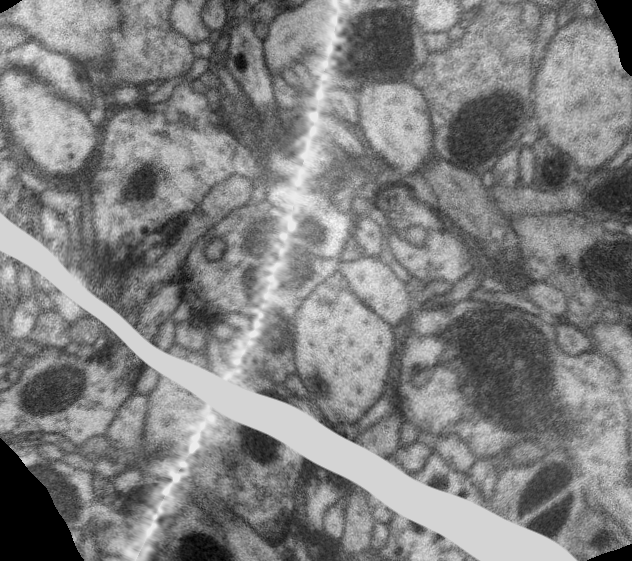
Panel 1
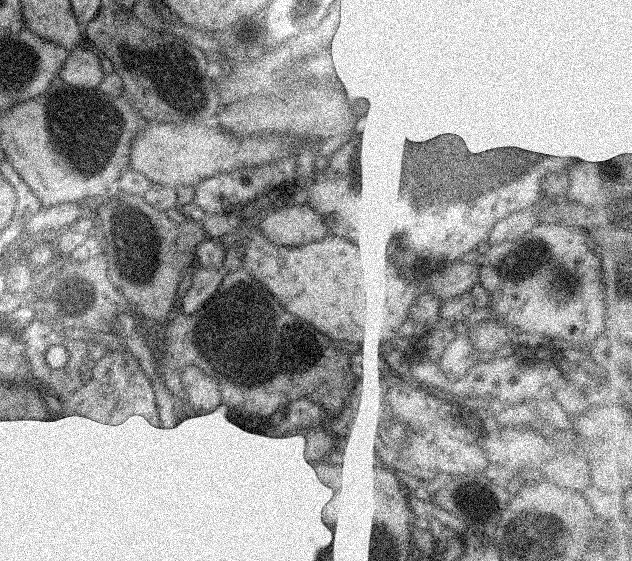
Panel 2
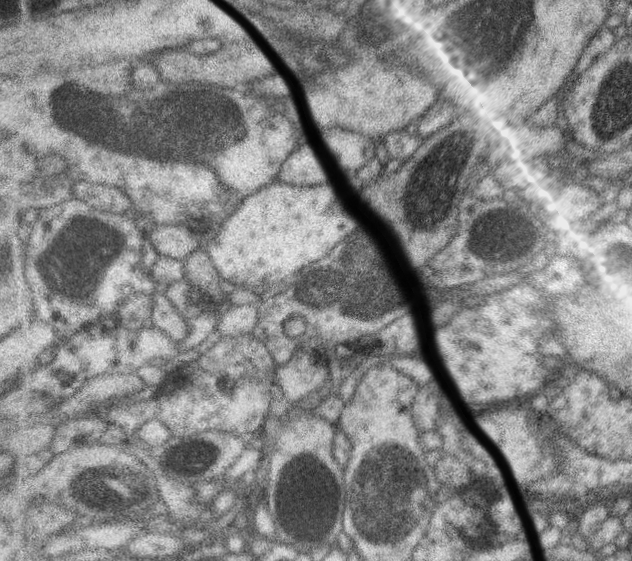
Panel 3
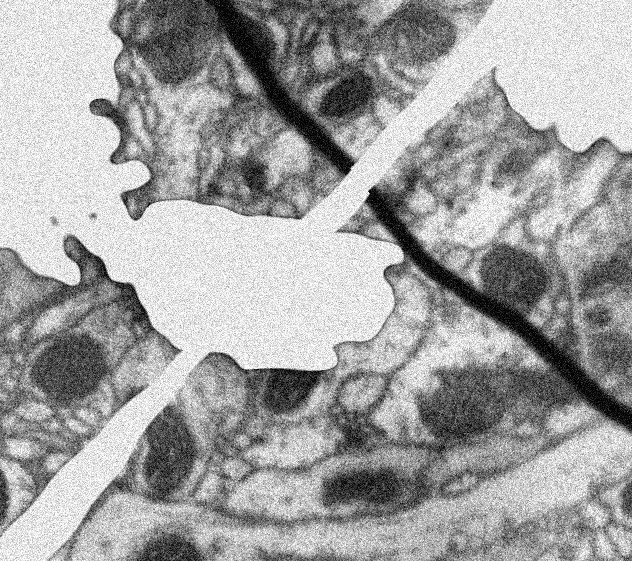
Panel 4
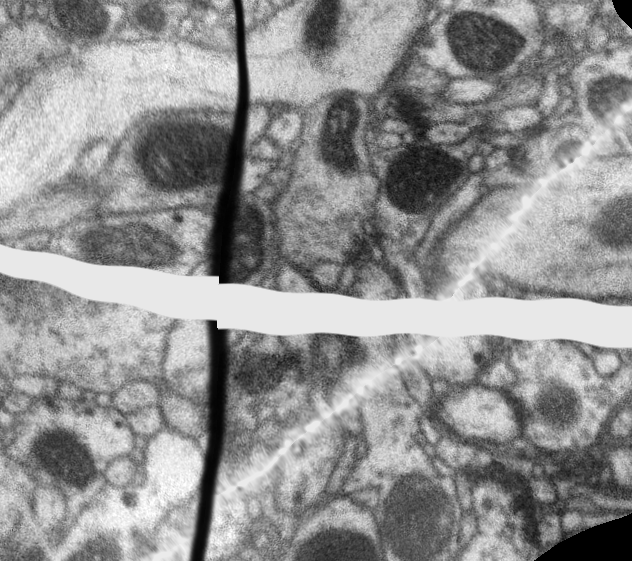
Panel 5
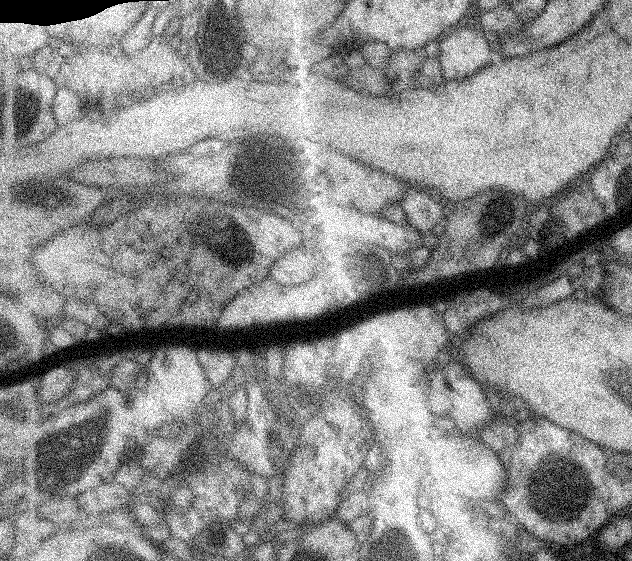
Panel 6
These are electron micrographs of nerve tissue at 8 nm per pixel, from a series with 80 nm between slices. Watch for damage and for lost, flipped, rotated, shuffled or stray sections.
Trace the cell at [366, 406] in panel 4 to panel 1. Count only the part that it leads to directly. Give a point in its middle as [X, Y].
[374, 283]

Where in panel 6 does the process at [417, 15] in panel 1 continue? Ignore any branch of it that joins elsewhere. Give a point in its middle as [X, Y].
[463, 51]

